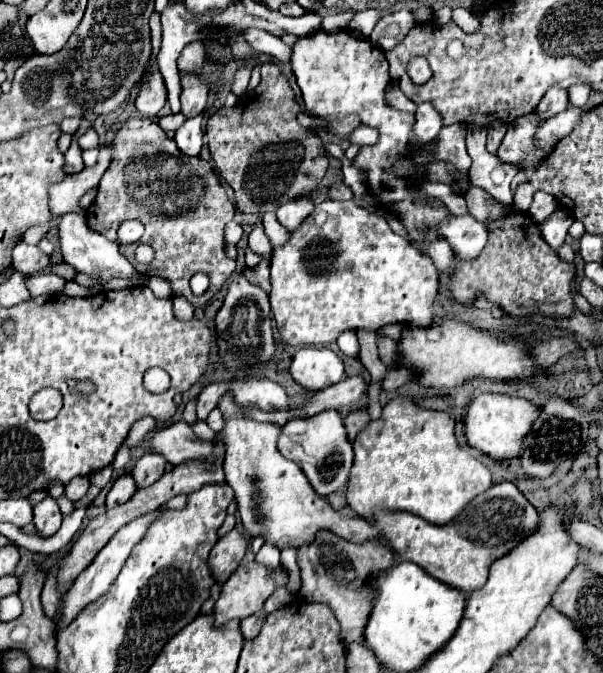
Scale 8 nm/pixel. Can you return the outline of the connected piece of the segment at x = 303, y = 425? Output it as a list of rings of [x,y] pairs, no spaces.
[[[324,410],[312,418],[294,418],[282,428],[278,450],[292,462],[296,462],[306,474],[316,494],[326,496],[342,488],[348,482],[352,468],[352,444],[346,438],[342,416],[338,410]]]

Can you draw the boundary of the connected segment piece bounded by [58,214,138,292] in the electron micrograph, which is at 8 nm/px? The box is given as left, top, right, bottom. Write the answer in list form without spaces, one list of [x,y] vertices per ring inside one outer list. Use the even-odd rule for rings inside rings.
[[[66,214],[62,218],[62,222],[58,224],[60,228],[60,244],[62,244],[62,256],[64,262],[70,264],[74,270],[94,276],[98,278],[96,286],[90,286],[92,292],[100,292],[100,288],[106,286],[106,282],[110,282],[112,278],[132,278],[138,276],[138,272],[134,270],[134,266],[118,252],[118,244],[110,242],[106,238],[102,238],[102,234],[90,230],[86,226],[86,218],[80,214]]]

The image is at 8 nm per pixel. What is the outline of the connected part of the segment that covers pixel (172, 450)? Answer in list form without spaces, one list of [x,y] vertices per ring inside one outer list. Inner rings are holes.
[[[184,420],[160,428],[152,438],[152,450],[164,454],[170,464],[184,464],[194,458],[206,458],[214,454],[214,448],[214,442],[200,440],[194,434],[192,424]]]

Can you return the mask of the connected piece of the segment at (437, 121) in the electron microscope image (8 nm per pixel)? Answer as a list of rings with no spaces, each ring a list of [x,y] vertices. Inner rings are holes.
[[[432,102],[418,104],[416,126],[414,126],[414,138],[418,138],[418,142],[430,142],[430,140],[434,140],[440,134],[442,126],[444,126],[442,114],[434,108]]]

